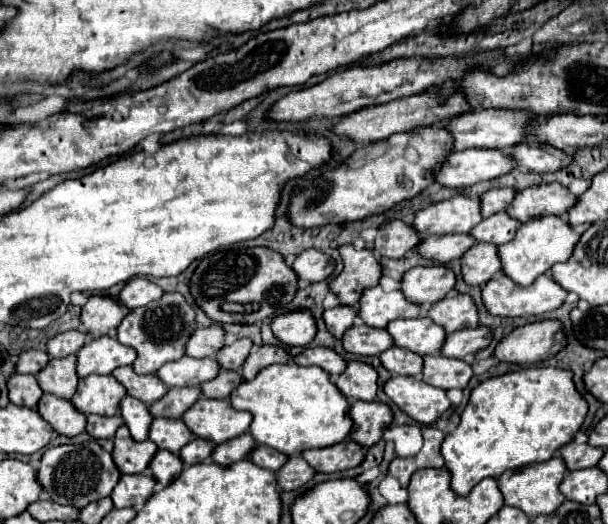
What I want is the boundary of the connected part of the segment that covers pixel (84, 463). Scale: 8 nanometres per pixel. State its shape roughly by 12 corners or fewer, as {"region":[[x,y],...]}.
{"region":[[95,440],[49,448],[37,478],[53,502],[85,508],[121,472]]}

